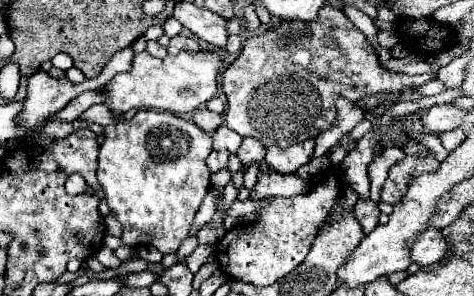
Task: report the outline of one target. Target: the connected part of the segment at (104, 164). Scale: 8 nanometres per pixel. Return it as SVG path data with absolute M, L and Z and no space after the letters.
M138 110L132 120L120 120L120 114L112 116L116 118L116 122L106 126L102 132L104 142L100 146L96 174L110 210L118 214L118 220L124 228L122 242L132 248L140 244L150 244L162 254L176 252L180 242L188 236L194 214L198 212L202 198L206 196L210 186L206 156L212 152L212 138L192 120L184 120L160 110Z

